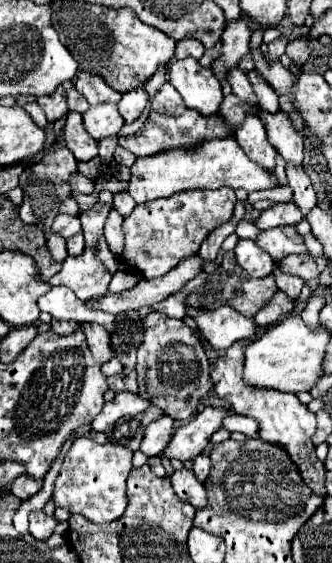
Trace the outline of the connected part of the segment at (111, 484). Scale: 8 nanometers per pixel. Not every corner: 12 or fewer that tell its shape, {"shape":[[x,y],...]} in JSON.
{"shape":[[69,448],[53,500],[95,524],[127,508],[133,450]]}

